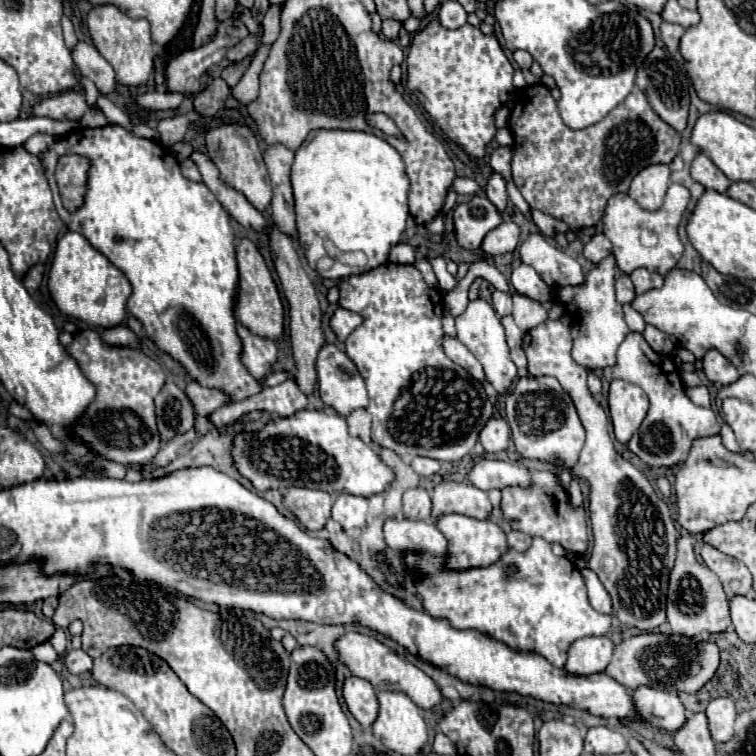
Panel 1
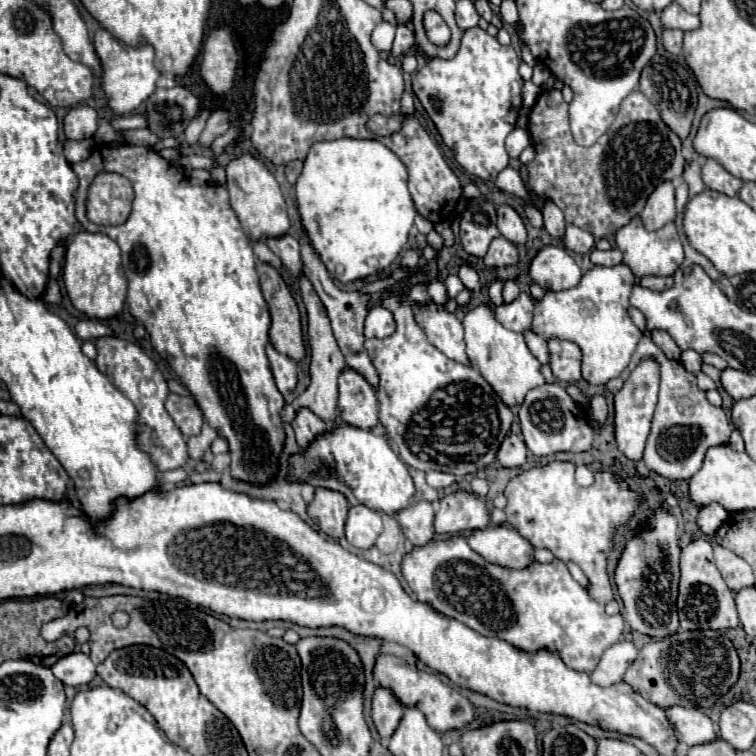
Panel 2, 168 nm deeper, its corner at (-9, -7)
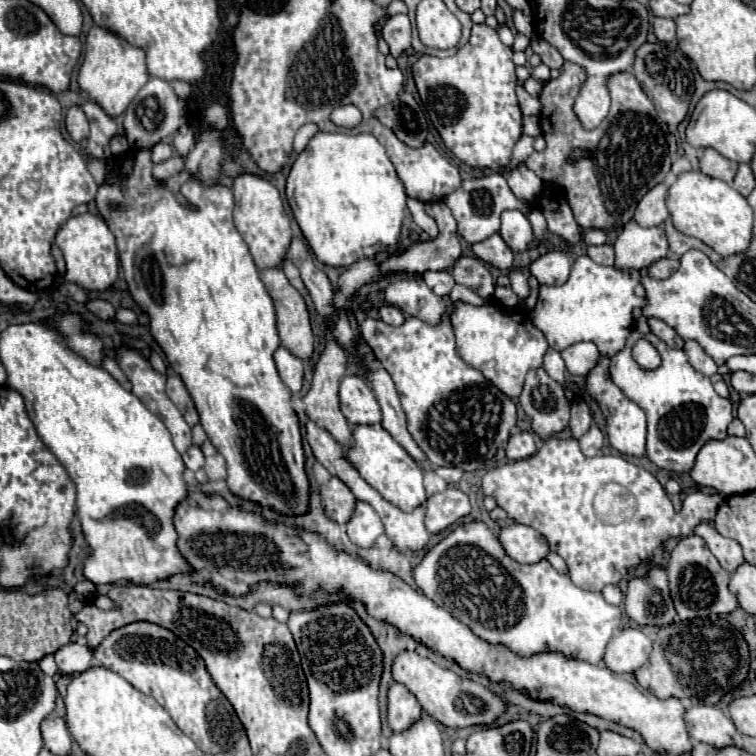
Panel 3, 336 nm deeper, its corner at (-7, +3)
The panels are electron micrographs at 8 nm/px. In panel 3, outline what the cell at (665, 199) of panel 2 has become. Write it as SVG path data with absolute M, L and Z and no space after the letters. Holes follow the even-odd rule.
M663 183L655 185L651 191L647 191L647 195L639 201L637 211L635 211L635 221L643 227L655 227L661 225L667 217L667 205L665 205L665 195L667 195L667 187Z

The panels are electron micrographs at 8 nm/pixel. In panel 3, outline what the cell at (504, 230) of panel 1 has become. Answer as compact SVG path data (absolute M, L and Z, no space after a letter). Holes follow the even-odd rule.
M499 233L491 235L489 239L485 241L479 241L479 243L473 243L473 253L483 259L485 263L497 267L497 269L509 269L511 263L513 263L513 251L509 249L509 245L503 241L503 237Z

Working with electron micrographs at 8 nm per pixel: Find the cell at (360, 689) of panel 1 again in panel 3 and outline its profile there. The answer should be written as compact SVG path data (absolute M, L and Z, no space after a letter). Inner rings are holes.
M393 683L389 689L389 711L387 721L395 733L409 729L419 717L423 715L423 707L419 705L417 697L403 685Z

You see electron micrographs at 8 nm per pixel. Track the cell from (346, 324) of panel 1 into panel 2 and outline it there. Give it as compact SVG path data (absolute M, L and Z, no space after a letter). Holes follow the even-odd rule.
M371 307L365 317L365 337L387 337L395 331L393 315L383 307Z

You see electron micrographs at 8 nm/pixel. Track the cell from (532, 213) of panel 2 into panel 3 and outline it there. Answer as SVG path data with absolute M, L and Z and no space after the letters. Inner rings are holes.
M521 163L513 171L509 171L507 183L509 183L511 191L523 201L535 201L541 195L541 187L543 187L543 181L531 169L527 169L525 163Z

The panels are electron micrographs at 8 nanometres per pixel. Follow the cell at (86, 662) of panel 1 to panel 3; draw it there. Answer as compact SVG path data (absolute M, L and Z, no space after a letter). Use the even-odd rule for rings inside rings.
M67 643L55 653L55 661L61 673L65 675L77 675L87 671L91 667L91 659L93 659L93 651L87 645L79 645L79 643Z

